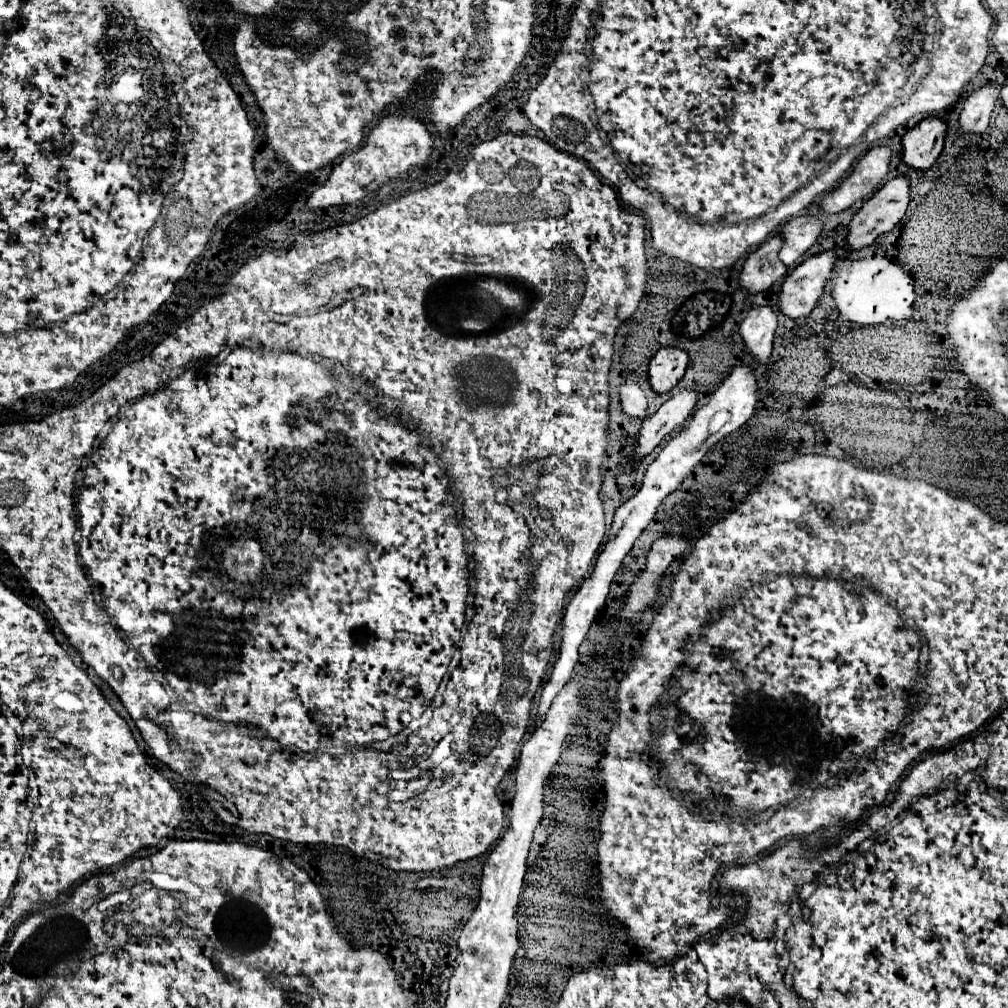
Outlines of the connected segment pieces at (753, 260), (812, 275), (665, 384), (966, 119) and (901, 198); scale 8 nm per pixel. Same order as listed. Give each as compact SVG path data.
M774 235L746 257L746 263L738 275L738 281L748 291L748 295L768 291L774 281L786 275L786 267L778 259L780 245L782 245L782 239Z
M824 251L806 259L792 273L788 273L782 281L778 295L780 313L790 319L808 315L820 299L824 281L828 281L828 273L832 271L832 265L838 259L840 257L834 251Z
M662 347L650 361L648 381L654 393L662 395L674 389L674 385L684 377L688 365L688 355L682 349Z
M988 85L988 87L982 87L982 89L974 91L964 101L964 107L962 107L960 117L958 117L958 125L960 125L962 133L980 135L988 129L992 111L996 109L998 99L1000 99L998 93L1000 93L1000 87Z
M906 177L890 179L878 189L852 217L848 225L846 245L850 251L872 245L872 241L890 231L906 213L910 201L910 185Z

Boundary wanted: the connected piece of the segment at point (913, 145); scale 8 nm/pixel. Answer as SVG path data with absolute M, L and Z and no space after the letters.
M936 117L920 121L902 137L902 163L916 171L930 169L944 145L946 123Z

